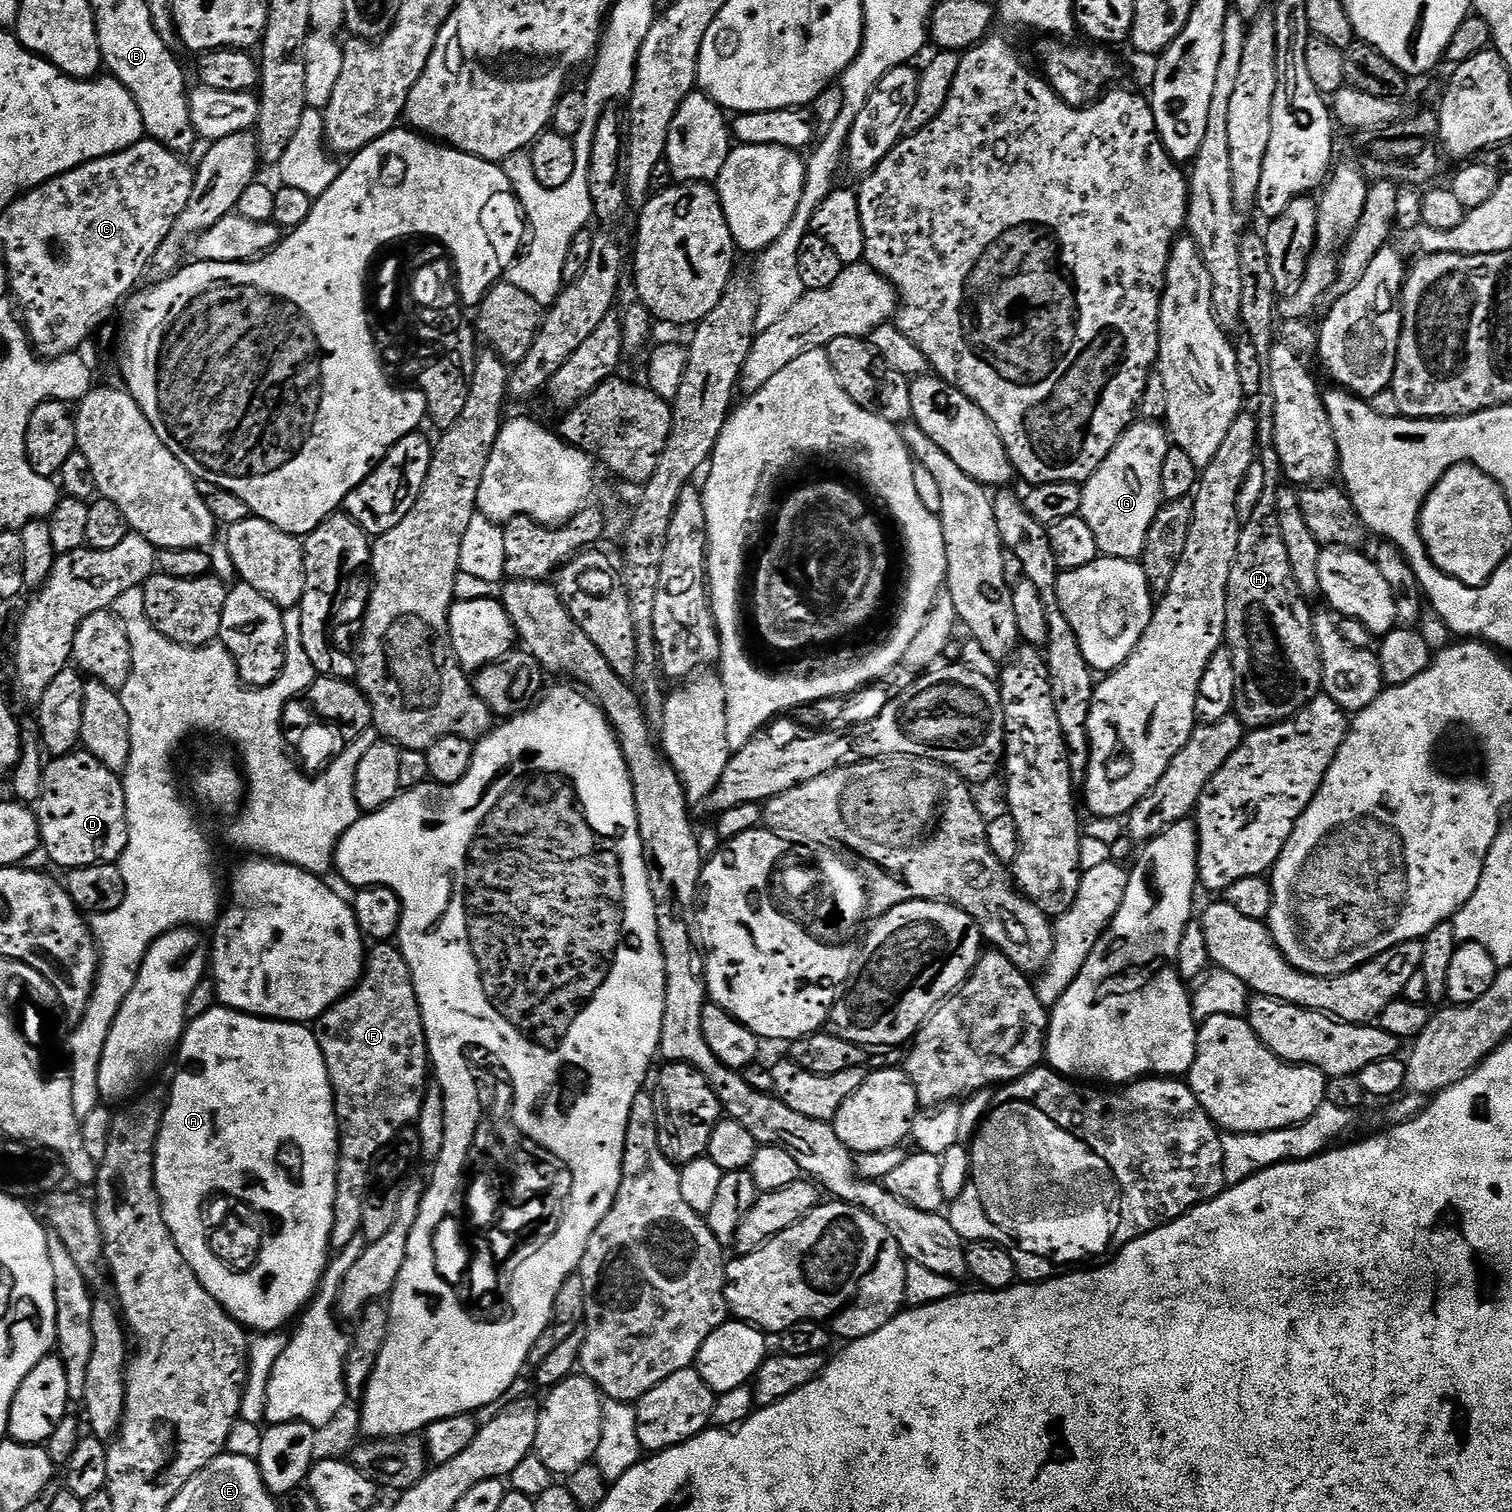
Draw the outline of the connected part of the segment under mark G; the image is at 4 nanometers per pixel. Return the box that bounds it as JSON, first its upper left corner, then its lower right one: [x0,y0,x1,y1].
[1079,419,1170,561]

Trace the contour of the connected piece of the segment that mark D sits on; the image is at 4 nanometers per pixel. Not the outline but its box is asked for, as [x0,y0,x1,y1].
[34,750,128,870]

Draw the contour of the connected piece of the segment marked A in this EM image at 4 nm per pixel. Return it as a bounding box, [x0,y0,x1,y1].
[156,1006,340,1333]

